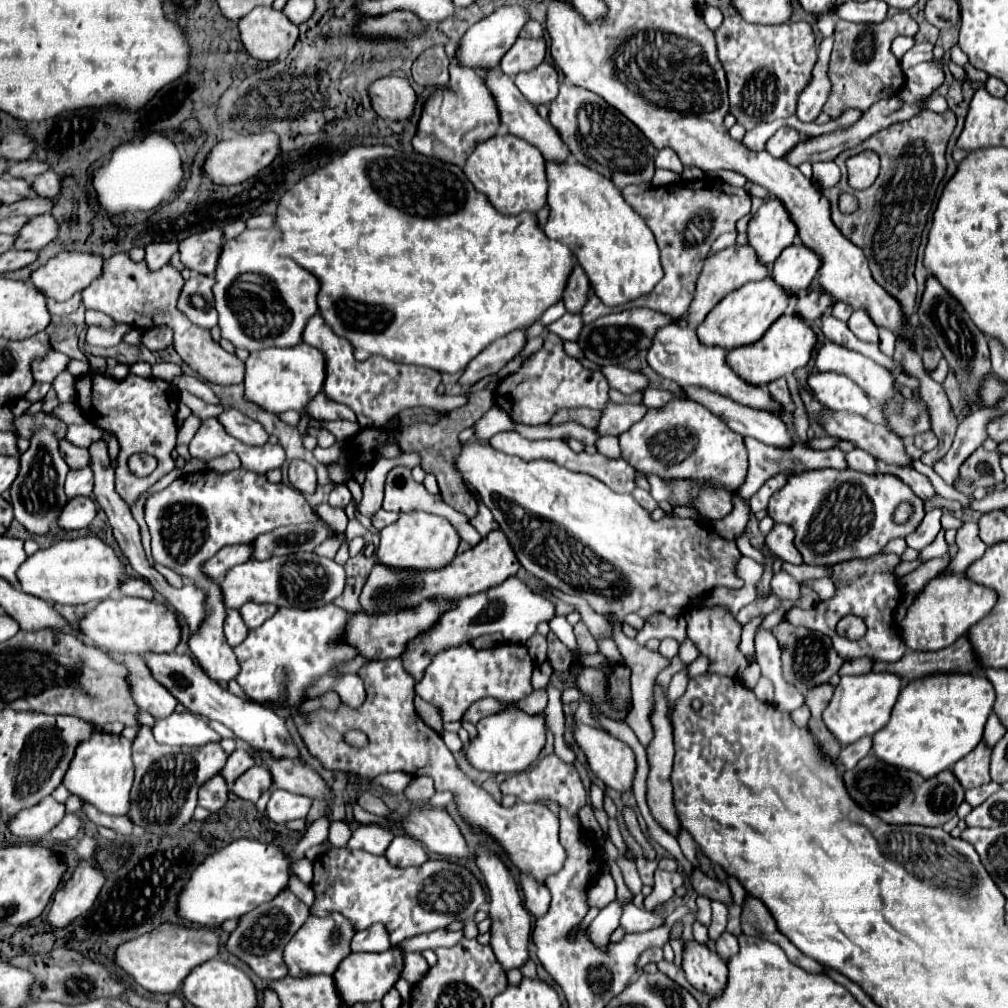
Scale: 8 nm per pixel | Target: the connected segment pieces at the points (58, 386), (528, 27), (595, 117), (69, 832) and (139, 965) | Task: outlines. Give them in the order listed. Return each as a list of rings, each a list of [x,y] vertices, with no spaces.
[[[64,371],[64,373],[60,373],[60,377],[56,377],[54,379],[54,383],[52,383],[52,387],[56,389],[56,393],[58,393],[58,399],[60,401],[68,401],[68,393],[72,395],[72,393],[76,393],[76,389],[74,389],[74,383],[76,383],[76,377],[74,375],[70,375],[68,371]]]
[[[529,20],[519,34],[519,36],[522,36],[524,38],[528,37],[538,38],[542,37],[543,35],[544,35],[543,26],[535,20]]]
[[[562,85],[558,97],[550,103],[550,123],[560,131],[564,143],[570,147],[570,153],[578,163],[602,173],[604,177],[610,177],[618,189],[652,181],[656,171],[654,145],[638,127],[632,125],[632,121],[628,121],[620,111],[616,113],[616,109],[602,97],[586,89]]]
[[[68,813],[68,815],[50,831],[50,837],[52,837],[54,841],[66,843],[66,841],[70,841],[70,839],[74,839],[74,837],[78,835],[80,827],[82,827],[80,817],[74,815],[74,813]]]
[[[164,923],[146,935],[122,943],[116,949],[116,965],[150,993],[176,993],[190,969],[216,955],[218,935],[214,931]]]

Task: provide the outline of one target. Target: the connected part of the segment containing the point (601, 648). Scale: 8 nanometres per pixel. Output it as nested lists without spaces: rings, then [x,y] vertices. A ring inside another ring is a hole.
[[[611,639],[597,640],[598,652],[608,658],[610,665],[623,663],[624,659],[619,653],[616,644]]]

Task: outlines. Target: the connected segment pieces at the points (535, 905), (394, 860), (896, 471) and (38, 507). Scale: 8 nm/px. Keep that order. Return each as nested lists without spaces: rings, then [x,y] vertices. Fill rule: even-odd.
[[[522,873],[522,889],[524,889],[524,905],[526,909],[538,919],[542,915],[546,915],[548,903],[550,903],[550,893],[544,885],[536,883],[532,877],[526,877]]]
[[[396,835],[384,855],[388,857],[390,865],[394,865],[394,867],[422,865],[428,859],[426,849],[410,835]]]
[[[878,461],[878,467],[880,467],[880,473],[892,473],[892,475],[896,475],[898,479],[902,479],[906,485],[910,485],[920,499],[932,499],[932,497],[936,495],[936,491],[934,491],[934,487],[930,485],[928,477],[920,475],[920,473],[914,471],[914,469],[896,467],[896,465],[886,465],[886,463],[882,463],[882,461]]]
[[[46,429],[34,431],[34,435],[30,439],[30,449],[20,455],[20,471],[10,487],[10,495],[12,495],[10,503],[14,507],[14,517],[30,533],[46,533],[50,527],[56,525],[56,517],[68,501],[68,497],[62,489],[66,473],[68,473],[68,465],[60,457],[58,439],[54,437],[54,433],[50,433]]]

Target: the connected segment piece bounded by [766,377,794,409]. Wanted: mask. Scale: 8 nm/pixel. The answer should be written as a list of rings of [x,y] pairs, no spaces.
[[[778,379],[778,381],[770,381],[770,385],[766,385],[770,389],[770,395],[776,397],[780,403],[786,405],[786,409],[792,409],[792,397],[790,397],[790,391],[788,391],[788,385],[786,385],[786,379]]]

